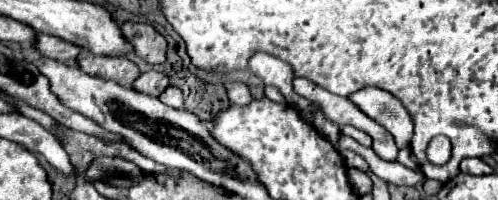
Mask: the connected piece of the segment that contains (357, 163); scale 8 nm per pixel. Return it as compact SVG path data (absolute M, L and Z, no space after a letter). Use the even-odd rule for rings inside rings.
M345 150L341 152L345 165L347 168L357 168L363 172L366 172L369 168L366 161L358 154L351 150ZM349 166L349 167L348 167Z

